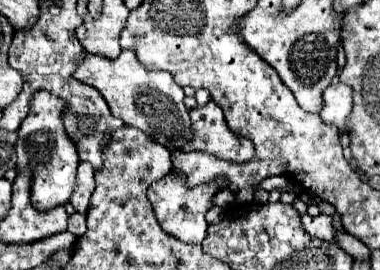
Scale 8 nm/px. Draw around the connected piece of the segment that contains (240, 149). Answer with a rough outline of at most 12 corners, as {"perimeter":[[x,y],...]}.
{"perimeter":[[213,101],[191,109],[195,139],[183,151],[207,151],[235,163],[253,143],[227,127]]}

